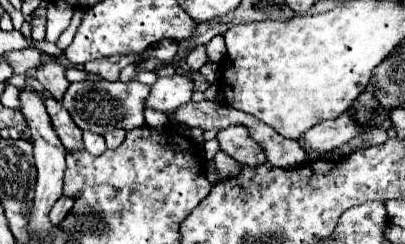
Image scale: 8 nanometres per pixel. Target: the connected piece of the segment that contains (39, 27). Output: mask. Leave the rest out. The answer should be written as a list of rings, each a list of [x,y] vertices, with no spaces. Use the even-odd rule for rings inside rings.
[[[33,17],[31,39],[35,39],[35,41],[43,41],[45,39],[45,17]]]

